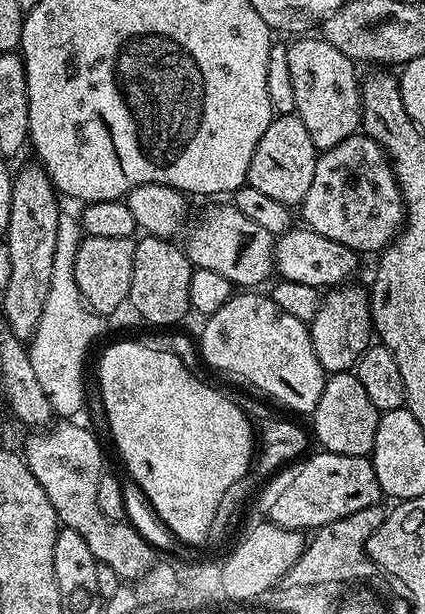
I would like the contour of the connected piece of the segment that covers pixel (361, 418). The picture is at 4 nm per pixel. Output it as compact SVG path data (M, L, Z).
M355 372L334 373L325 380L322 395L310 414L310 429L315 440L316 437L320 440L319 448L325 453L368 457L374 447L374 435L378 435L380 415L380 410L370 403L366 387L358 383Z

